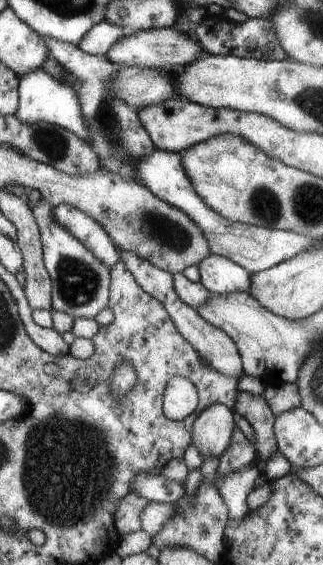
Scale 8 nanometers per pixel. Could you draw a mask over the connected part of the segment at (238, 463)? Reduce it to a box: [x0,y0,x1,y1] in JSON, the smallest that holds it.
[216,426,256,475]

